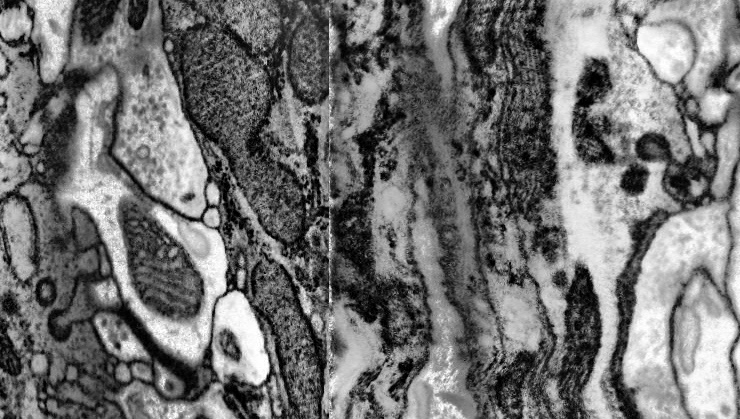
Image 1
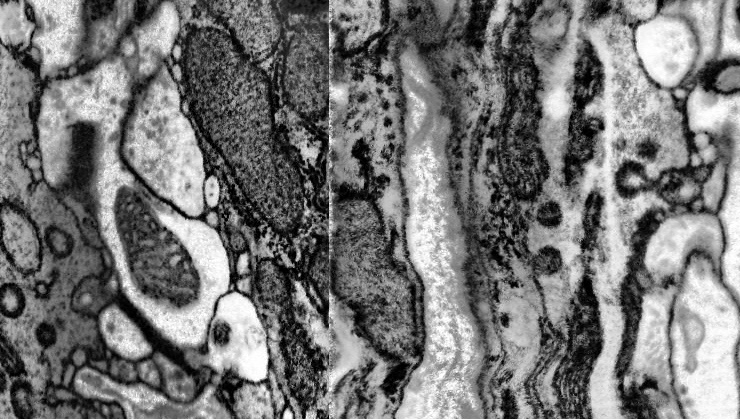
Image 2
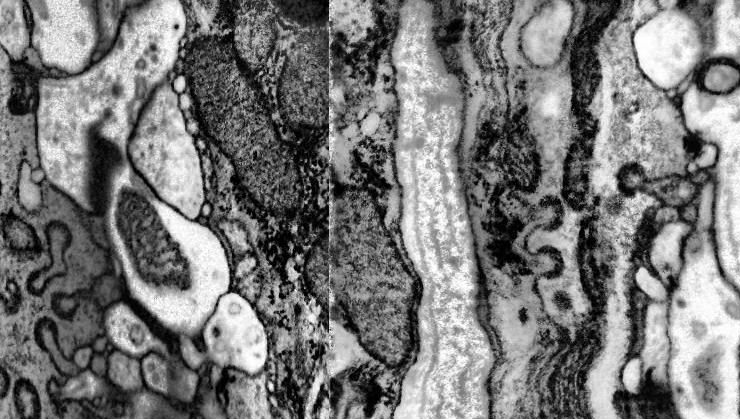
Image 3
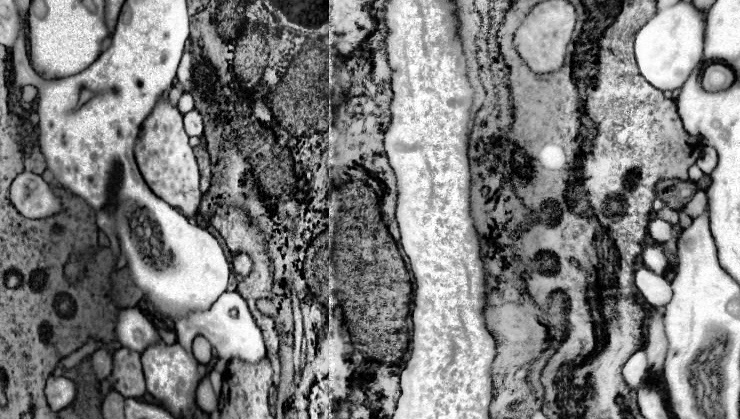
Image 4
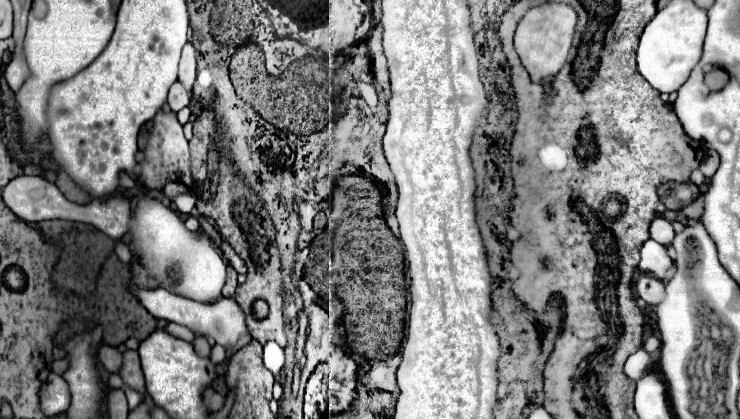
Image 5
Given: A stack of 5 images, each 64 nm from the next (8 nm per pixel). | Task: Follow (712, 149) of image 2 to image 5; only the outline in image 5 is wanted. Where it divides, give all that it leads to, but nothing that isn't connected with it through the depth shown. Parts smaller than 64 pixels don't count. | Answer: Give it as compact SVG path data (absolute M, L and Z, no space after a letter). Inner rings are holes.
M710 149L707 153L708 156L706 156L706 160L700 164L700 170L702 170L702 174L704 174L704 176L710 176L710 174L714 174L720 164L720 158L716 151Z

